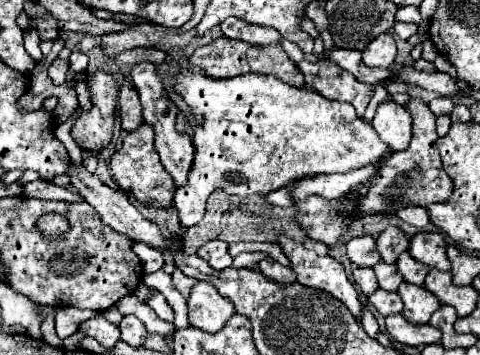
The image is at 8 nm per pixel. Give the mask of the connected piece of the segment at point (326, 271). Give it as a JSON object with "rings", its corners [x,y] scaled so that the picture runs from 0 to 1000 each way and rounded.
{"rings":[[[594,665],[581,670],[581,687],[585,687],[594,721],[606,732],[606,749],[610,749],[610,761],[615,761],[615,772],[619,772],[619,794],[623,794],[623,800],[644,806],[644,811],[660,811],[660,817],[673,817],[673,823],[690,828],[694,839],[702,839],[710,856],[719,856],[719,862],[727,868],[727,879],[740,890],[744,907],[752,907],[756,862],[752,862],[752,851],[748,851],[748,839],[744,839],[744,817],[740,817],[735,800],[723,789],[715,749],[710,749],[698,727],[690,727],[690,721],[669,721],[669,715],[660,715],[656,704],[648,704],[648,699],[631,693],[631,687],[615,687],[610,676],[602,676],[602,670],[594,670]]]}

